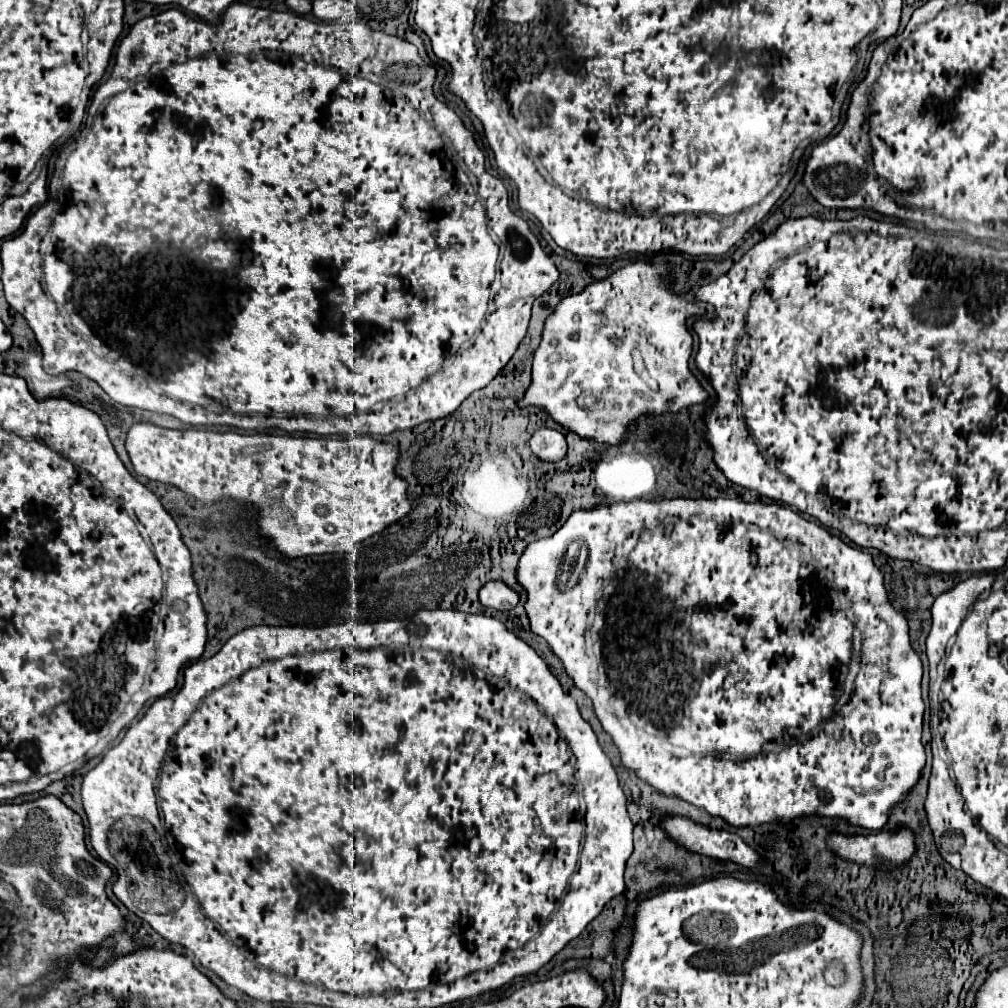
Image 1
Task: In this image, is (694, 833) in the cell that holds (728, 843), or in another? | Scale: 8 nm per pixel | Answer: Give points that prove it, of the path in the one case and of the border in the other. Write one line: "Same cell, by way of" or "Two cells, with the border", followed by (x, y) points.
Same cell, by way of (720, 851)

